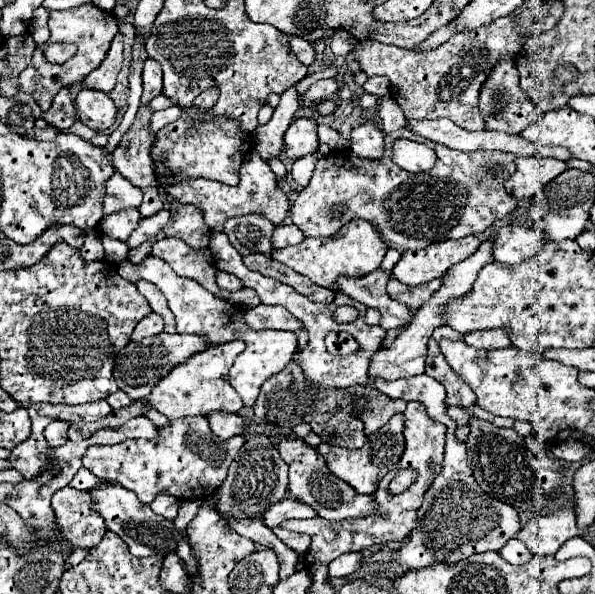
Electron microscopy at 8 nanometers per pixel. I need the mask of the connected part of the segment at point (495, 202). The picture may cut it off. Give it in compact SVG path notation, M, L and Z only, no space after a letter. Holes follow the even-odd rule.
M408 127L386 135L384 143L386 143L384 159L374 159L374 161L372 159L360 159L358 155L352 155L352 151L330 151L328 155L322 155L316 163L316 169L312 173L308 187L304 187L298 193L296 201L290 205L290 217L288 219L296 227L300 227L306 237L332 237L344 223L348 223L352 219L366 219L368 223L374 225L374 229L380 233L380 237L384 239L384 243L390 249L396 249L402 253L408 249L424 249L426 245L436 243L436 241L462 239L466 235L482 233L494 221L510 215L518 207L518 199L508 197L504 191L504 181L516 169L512 153L483 150L464 153L464 151L448 149L440 143L432 143L432 141L416 135L414 131L408 131ZM400 137L432 147L438 155L436 165L430 171L422 171L422 173L408 173L408 171L396 167L390 159L390 149L392 149L392 141L396 141ZM489 159L494 165L498 165L496 175L487 174L485 171ZM332 209L340 209L340 215L334 215Z

